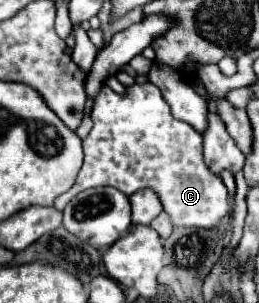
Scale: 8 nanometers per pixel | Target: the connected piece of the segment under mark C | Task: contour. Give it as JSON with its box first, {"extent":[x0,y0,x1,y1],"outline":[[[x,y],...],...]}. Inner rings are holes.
{"extent":[56,83,230,229],"outline":[[[134,83],[128,87],[126,95],[102,87],[90,117],[94,127],[82,141],[84,165],[76,183],[56,199],[56,209],[62,211],[66,203],[84,189],[110,185],[118,187],[124,195],[146,187],[152,189],[174,227],[214,229],[220,225],[222,217],[230,213],[228,191],[222,179],[212,175],[202,161],[202,135],[172,117],[158,87],[152,83]]]}

